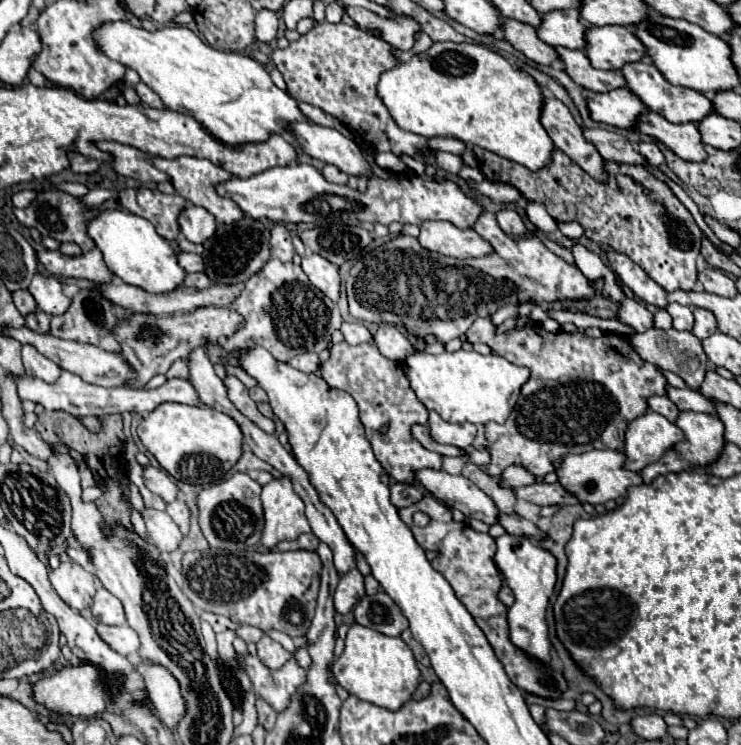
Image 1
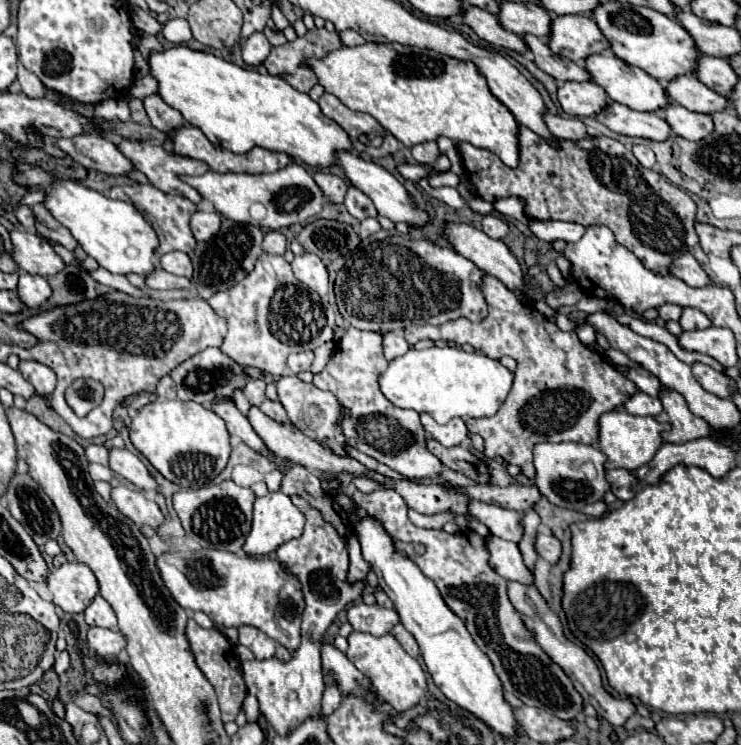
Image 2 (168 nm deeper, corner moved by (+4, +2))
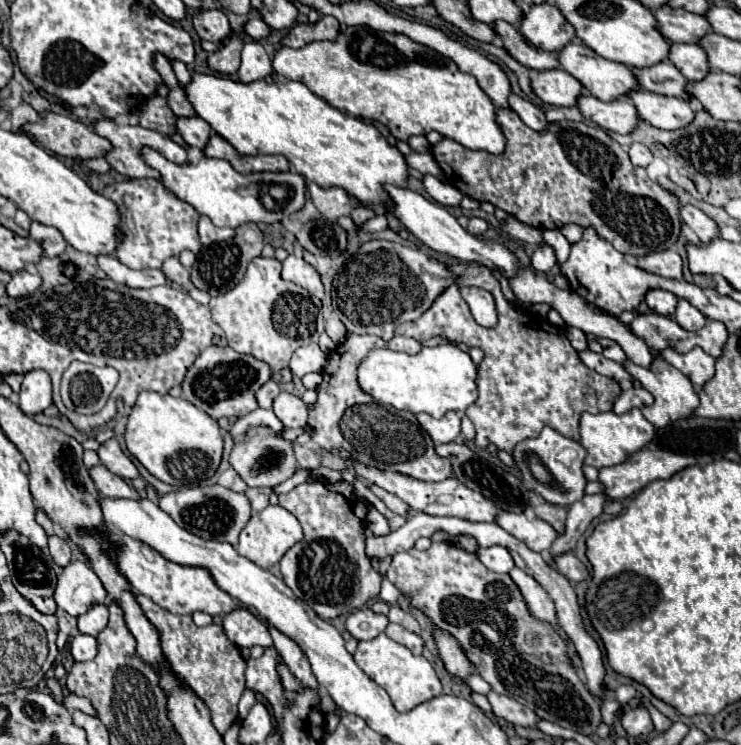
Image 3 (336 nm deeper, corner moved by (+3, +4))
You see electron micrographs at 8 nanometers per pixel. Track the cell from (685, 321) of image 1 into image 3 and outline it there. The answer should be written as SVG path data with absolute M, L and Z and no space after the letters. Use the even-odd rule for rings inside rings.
M654 288L654 290L648 290L646 292L646 304L650 310L654 310L656 314L662 314L662 316L672 316L674 310L676 310L676 302L678 298L668 292L668 290L662 290L662 288Z

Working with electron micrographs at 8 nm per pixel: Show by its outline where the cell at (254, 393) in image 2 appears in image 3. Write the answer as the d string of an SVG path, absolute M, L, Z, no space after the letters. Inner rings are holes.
M274 380L266 382L266 384L264 384L264 386L258 390L258 394L256 394L260 408L272 408L272 402L274 402L274 398L276 398L278 394L280 394L278 384L276 384Z

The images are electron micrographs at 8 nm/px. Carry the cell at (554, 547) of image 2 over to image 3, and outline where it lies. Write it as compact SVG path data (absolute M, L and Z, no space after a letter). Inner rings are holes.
M562 554L556 558L558 572L566 576L570 582L584 582L590 578L588 568L574 556L574 554Z

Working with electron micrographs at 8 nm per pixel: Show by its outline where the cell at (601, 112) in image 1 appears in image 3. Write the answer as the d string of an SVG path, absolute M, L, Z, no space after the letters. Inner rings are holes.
M560 68L538 72L530 78L532 92L546 104L554 106L574 106L576 98L582 94L582 84Z

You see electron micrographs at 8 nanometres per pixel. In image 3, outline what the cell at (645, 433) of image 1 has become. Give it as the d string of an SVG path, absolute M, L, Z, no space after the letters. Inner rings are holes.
M634 408L624 414L614 412L598 412L598 414L582 414L580 416L580 444L586 450L586 462L594 468L614 466L618 462L624 462L630 454L642 450L650 440L654 438L654 426L644 418L642 410Z

